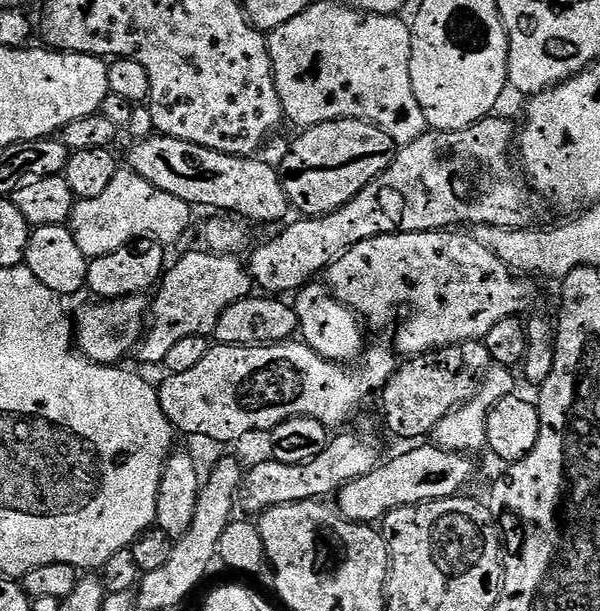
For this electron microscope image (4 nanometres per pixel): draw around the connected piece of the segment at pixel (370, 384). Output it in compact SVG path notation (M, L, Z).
M304 342L253 346L215 343L192 370L184 370L184 374L167 375L167 380L157 385L160 406L179 433L203 436L204 439L215 440L218 444L242 440L249 432L269 433L284 421L297 416L311 416L313 420L325 424L327 429L334 430L337 424L352 419L373 392L374 395L381 393L398 369L399 361L394 360L395 353L387 348L367 347L357 366L343 367L316 354L316 350L312 350Z

